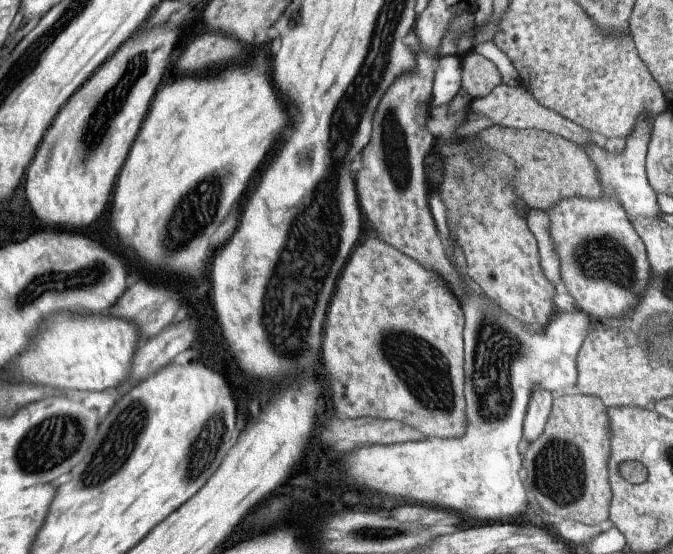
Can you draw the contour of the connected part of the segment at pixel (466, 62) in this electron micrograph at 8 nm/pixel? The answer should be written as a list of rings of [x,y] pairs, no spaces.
[[[472,49],[460,56],[460,87],[467,96],[483,97],[501,83],[495,66]]]

